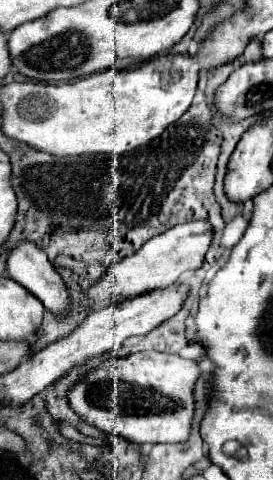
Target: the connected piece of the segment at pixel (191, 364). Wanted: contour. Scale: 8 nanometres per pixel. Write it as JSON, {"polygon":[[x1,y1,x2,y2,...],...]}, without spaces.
{"polygon":[[136,352,126,358,110,358,102,366,90,370,82,380,78,380,72,386,68,400,74,412,84,422,108,434,116,434,124,440,138,442,138,444,152,444,152,440,186,442,196,412,194,386,198,378,200,378,200,370,198,370,198,362,194,360,184,360,180,356,162,354,162,352]]}

